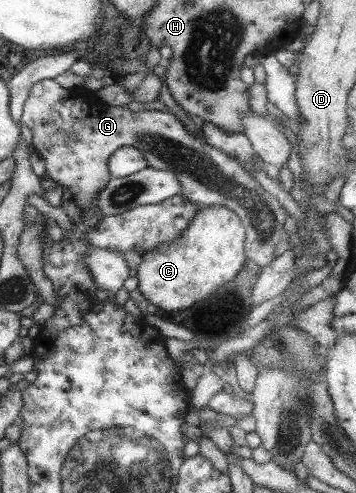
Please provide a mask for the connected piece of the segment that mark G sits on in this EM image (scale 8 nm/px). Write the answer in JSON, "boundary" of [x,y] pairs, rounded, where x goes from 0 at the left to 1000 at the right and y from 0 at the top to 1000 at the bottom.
{"boundary":[[[121,160],[98,170],[79,201],[67,207],[59,247],[70,252],[90,274],[93,306],[126,325],[126,349],[115,363],[149,363],[174,379],[194,379],[205,408],[222,422],[247,422],[272,389],[306,371],[309,349],[303,325],[340,298],[390,302],[419,331],[416,339],[452,347],[480,347],[508,369],[503,394],[556,412],[567,420],[621,416],[657,428],[674,442],[688,465],[688,513],[694,521],[733,544],[750,542],[775,521],[778,493],[792,489],[801,448],[809,430],[789,418],[784,406],[756,394],[671,331],[649,325],[621,304],[587,296],[576,284],[531,274],[506,243],[480,229],[458,225],[390,225],[371,229],[346,215],[301,215],[270,203],[270,193],[233,176],[183,181],[149,160]]]}

